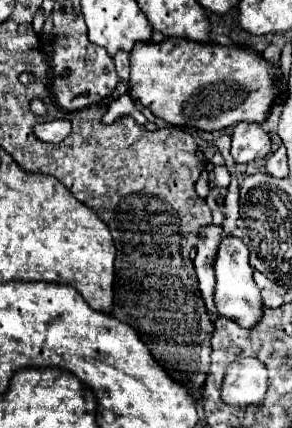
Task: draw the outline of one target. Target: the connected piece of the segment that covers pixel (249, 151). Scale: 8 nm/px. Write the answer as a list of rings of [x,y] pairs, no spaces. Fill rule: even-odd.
[[[239,122],[231,134],[231,156],[235,162],[253,162],[265,158],[271,152],[271,136],[261,128],[261,124]]]

